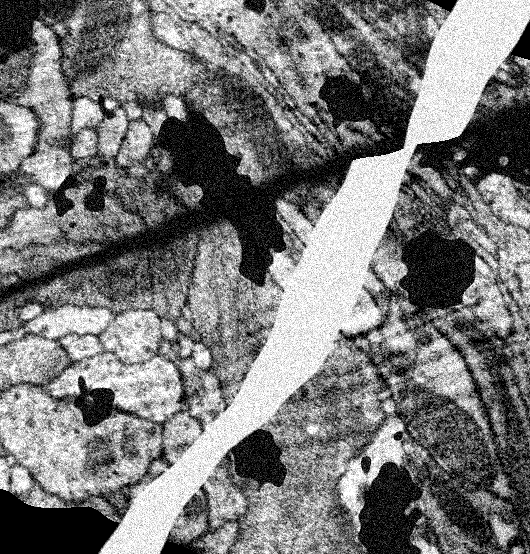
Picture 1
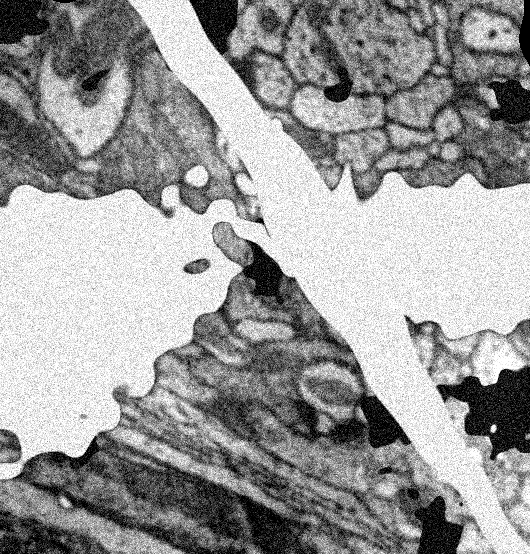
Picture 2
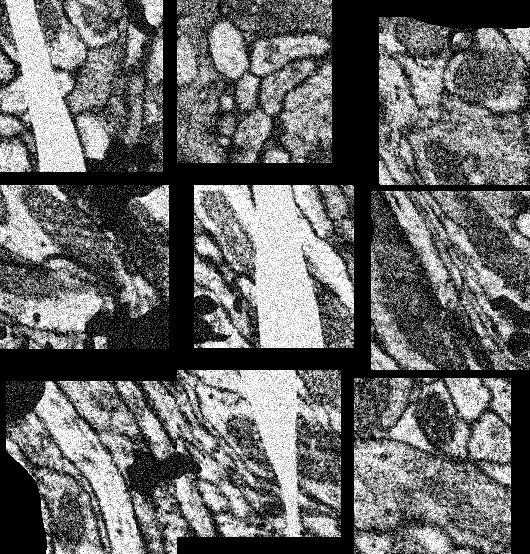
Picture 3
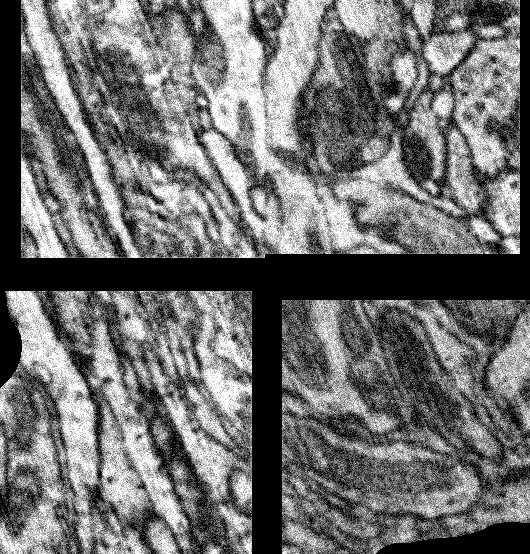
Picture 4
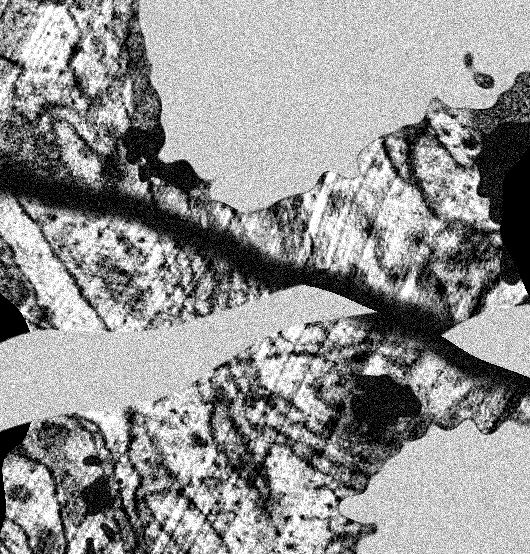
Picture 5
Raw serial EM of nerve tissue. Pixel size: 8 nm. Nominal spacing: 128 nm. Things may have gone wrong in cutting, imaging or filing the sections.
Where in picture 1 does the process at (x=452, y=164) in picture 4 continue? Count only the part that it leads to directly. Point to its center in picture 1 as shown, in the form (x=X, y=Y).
(x=183, y=437)

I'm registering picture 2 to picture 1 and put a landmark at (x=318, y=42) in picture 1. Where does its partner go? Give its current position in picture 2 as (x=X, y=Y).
(x=228, y=532)

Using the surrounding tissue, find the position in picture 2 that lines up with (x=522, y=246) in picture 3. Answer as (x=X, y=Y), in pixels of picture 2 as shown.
(x=298, y=426)

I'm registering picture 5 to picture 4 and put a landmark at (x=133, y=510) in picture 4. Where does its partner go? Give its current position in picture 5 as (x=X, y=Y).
(x=186, y=525)

